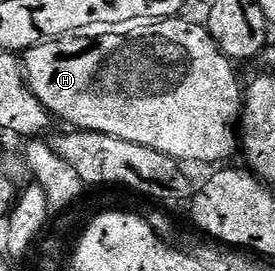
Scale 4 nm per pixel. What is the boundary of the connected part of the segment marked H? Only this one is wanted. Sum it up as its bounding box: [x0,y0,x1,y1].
[24,16,244,164]

